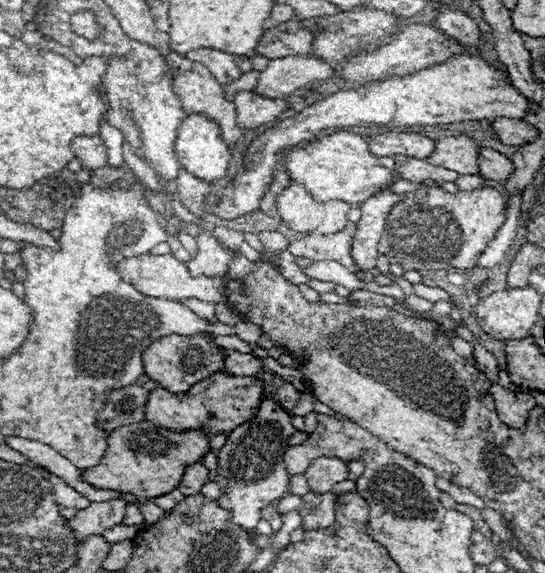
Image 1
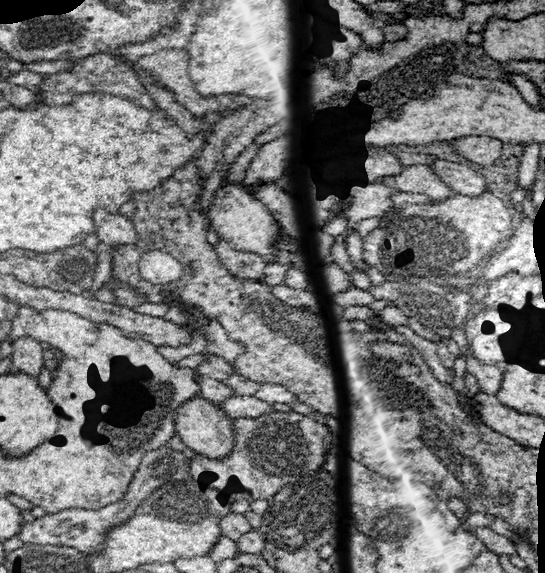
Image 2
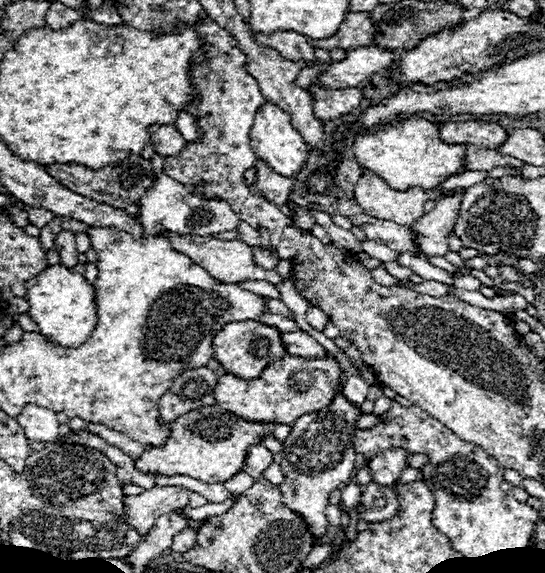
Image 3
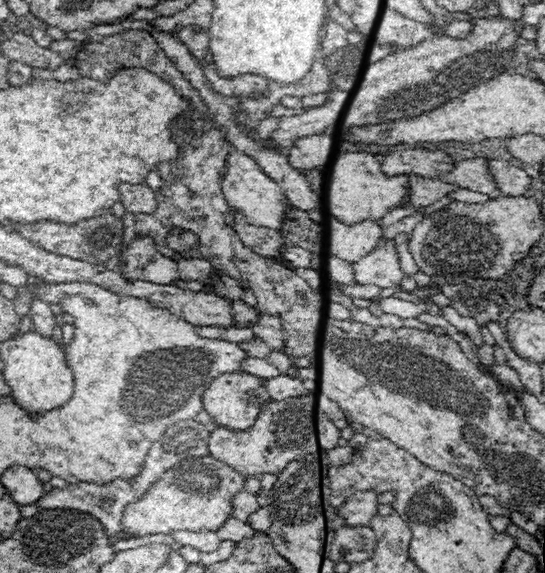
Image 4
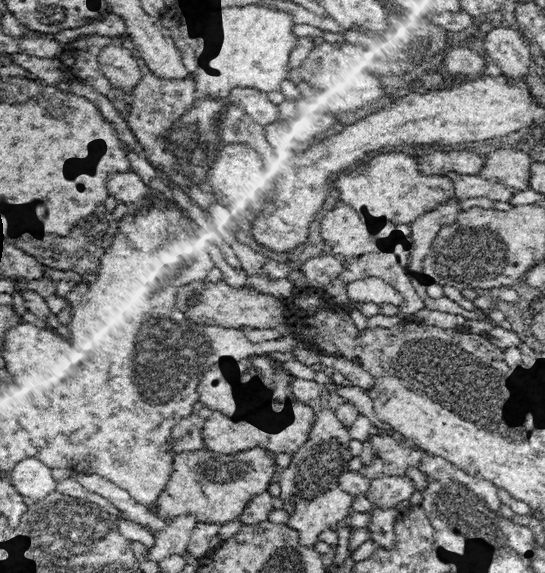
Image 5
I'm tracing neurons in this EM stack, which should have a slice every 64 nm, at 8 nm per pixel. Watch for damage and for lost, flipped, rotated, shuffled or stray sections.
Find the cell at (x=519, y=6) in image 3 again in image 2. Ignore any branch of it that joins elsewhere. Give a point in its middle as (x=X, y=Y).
(x=394, y=32)

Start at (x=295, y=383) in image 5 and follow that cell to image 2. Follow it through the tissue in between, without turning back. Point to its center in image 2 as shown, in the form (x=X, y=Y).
(x=238, y=407)

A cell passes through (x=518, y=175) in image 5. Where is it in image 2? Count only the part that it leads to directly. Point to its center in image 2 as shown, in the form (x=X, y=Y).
(x=419, y=180)

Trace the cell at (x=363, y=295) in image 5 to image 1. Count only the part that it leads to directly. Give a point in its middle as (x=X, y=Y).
(x=331, y=271)

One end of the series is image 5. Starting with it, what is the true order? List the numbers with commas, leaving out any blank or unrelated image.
5, 1, 3, 4, 2

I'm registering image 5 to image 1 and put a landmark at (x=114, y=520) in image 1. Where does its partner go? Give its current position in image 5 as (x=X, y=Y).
(x=176, y=550)

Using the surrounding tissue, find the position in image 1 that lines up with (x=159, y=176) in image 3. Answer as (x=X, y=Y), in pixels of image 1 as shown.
(x=84, y=194)

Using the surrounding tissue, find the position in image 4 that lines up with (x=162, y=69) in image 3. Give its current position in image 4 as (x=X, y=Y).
(x=130, y=124)

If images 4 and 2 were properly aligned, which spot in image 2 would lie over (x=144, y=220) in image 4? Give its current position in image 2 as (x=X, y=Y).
(x=121, y=248)

